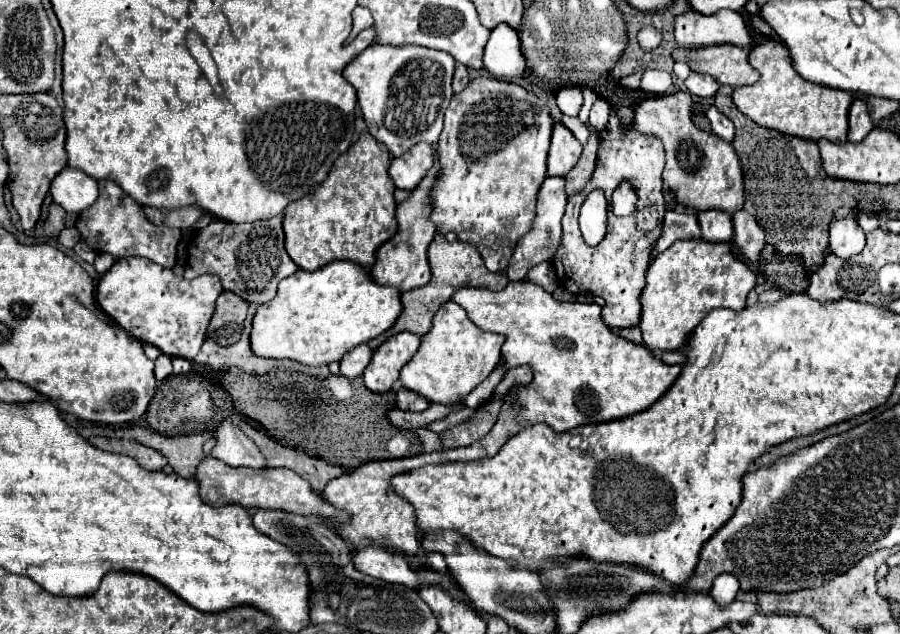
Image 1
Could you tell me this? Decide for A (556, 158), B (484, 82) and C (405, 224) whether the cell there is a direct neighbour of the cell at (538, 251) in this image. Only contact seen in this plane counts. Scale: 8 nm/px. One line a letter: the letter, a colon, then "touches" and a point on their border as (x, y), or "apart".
A: touches (555, 176)
B: touches (530, 228)
C: apart

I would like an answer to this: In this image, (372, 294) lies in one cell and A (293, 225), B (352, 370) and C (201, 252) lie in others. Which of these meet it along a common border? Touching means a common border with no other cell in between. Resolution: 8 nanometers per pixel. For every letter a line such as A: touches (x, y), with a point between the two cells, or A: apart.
A: touches (332, 262)
B: touches (352, 349)
C: touches (277, 286)

